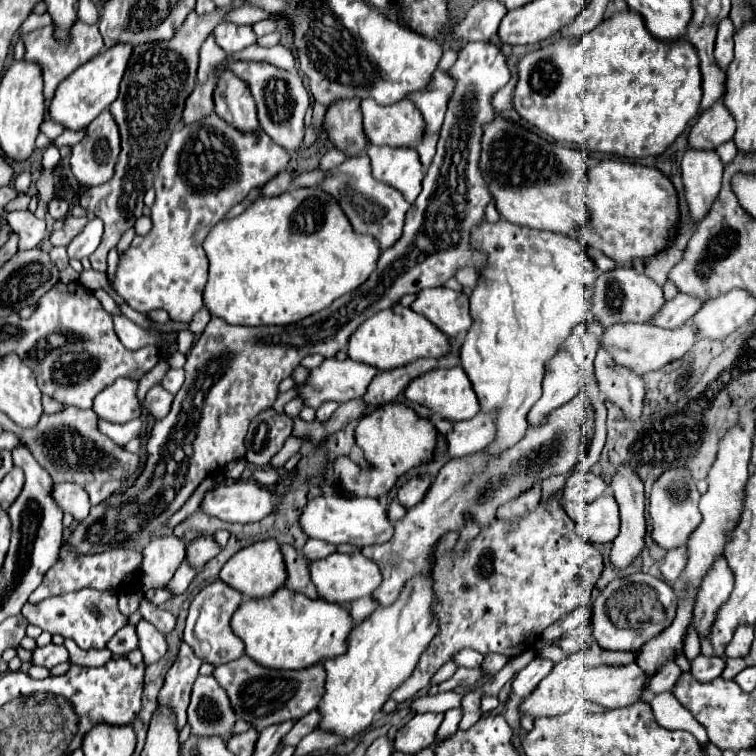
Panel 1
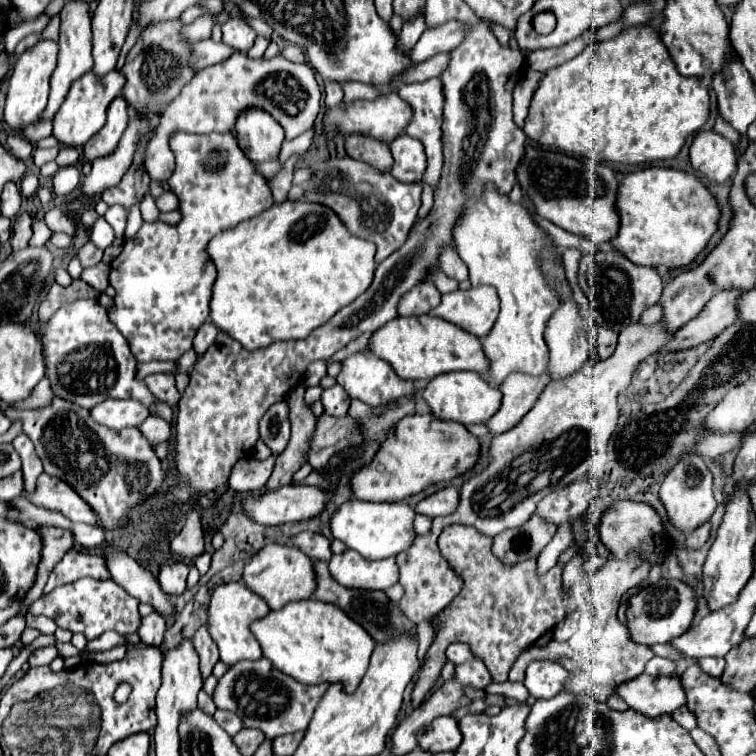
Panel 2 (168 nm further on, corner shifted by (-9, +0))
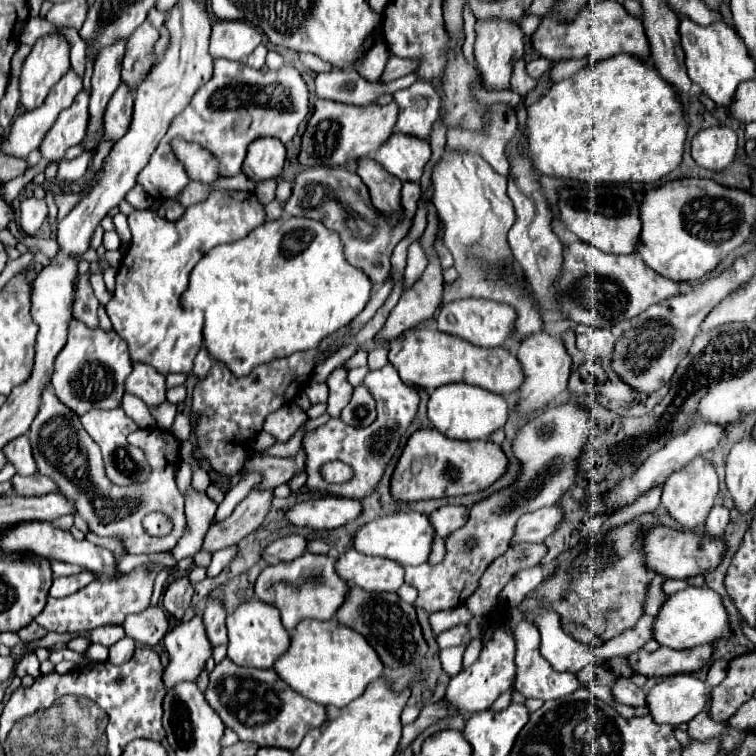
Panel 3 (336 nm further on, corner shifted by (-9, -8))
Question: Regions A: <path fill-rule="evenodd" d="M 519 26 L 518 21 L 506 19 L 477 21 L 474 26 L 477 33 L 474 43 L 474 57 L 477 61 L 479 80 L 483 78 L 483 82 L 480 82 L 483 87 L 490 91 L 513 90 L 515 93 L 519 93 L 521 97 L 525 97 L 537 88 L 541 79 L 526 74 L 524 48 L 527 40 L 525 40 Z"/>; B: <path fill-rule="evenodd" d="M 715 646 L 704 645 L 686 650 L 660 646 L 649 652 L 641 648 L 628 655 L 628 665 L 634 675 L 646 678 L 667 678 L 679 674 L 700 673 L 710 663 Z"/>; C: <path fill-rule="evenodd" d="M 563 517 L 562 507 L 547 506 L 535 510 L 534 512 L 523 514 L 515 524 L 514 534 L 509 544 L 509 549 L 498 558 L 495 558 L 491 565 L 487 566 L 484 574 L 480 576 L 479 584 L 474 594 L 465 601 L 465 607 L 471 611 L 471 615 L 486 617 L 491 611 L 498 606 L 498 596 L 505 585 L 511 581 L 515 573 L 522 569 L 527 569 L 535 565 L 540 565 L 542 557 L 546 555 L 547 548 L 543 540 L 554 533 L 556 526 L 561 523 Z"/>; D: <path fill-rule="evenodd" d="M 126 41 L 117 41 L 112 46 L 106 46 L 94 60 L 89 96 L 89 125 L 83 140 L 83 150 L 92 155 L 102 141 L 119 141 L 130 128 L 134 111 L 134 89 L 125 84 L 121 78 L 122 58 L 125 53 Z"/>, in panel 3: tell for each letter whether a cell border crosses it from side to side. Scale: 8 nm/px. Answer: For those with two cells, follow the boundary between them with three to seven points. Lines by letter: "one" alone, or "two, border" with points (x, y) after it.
A: two, border (524, 59), (522, 58), (512, 69), (509, 81), (510, 89)
B: one
C: two, border (542, 543), (522, 542), (510, 547)
D: two, border (121, 80), (105, 108), (103, 115), (103, 140)

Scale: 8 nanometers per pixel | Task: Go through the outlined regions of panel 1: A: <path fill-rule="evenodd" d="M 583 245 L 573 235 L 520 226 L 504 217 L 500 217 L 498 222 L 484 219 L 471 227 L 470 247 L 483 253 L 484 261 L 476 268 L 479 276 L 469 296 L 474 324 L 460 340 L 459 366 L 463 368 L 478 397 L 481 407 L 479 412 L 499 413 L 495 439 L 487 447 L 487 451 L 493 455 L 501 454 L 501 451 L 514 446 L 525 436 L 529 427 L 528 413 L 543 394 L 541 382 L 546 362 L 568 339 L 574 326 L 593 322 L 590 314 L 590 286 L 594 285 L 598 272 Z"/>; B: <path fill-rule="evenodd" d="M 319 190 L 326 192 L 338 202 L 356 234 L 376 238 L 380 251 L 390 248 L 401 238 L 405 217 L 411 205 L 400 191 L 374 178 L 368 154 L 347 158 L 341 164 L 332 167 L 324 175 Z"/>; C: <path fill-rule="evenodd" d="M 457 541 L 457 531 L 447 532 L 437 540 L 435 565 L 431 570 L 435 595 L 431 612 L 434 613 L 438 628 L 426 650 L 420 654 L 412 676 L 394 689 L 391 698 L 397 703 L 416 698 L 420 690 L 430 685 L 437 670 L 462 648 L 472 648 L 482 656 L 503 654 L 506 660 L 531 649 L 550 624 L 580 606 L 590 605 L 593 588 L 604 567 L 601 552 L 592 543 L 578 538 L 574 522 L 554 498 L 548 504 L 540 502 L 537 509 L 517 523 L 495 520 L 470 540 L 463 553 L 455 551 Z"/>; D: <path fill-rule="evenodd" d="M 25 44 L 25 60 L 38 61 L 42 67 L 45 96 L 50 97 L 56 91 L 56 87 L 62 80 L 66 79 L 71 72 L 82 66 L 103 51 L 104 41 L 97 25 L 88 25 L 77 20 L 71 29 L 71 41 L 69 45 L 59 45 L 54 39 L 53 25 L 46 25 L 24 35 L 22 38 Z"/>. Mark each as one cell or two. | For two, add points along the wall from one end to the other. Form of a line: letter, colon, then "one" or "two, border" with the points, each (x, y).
A: one
B: one
C: one
D: one

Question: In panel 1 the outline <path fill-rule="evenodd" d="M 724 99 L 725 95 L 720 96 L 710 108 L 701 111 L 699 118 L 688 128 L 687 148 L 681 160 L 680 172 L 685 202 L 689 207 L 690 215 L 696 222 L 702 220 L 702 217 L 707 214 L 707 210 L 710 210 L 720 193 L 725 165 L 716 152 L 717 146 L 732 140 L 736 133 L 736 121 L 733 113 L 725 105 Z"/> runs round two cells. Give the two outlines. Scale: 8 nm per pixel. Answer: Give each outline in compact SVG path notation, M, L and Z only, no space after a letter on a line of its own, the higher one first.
M725 95L720 96L710 108L701 111L699 118L688 128L687 145L692 148L713 150L723 142L733 139L736 121L724 99Z
M687 145L681 160L681 180L685 202L696 222L707 214L718 197L725 165L716 149L706 150Z

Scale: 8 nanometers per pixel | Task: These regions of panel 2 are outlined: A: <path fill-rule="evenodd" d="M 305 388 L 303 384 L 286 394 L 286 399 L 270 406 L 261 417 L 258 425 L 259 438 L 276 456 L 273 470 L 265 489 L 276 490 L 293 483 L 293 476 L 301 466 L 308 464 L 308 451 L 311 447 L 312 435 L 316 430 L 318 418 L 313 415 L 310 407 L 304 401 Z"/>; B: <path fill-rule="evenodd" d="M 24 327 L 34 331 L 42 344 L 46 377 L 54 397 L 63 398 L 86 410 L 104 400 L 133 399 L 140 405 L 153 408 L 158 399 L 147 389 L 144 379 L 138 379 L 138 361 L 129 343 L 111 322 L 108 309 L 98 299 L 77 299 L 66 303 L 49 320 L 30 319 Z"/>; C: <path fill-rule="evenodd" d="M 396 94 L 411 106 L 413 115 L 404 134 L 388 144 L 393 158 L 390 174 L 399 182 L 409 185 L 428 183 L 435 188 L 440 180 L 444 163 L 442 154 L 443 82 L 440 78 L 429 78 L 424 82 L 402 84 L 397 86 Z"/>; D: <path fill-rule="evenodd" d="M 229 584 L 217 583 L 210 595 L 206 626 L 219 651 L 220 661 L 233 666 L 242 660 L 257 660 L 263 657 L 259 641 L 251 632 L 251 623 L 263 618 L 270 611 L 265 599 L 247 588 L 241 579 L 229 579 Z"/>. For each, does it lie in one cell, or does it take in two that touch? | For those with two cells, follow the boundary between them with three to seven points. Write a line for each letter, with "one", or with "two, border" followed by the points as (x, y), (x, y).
A: two, border (285, 400), (288, 408), (290, 434), (284, 449), (276, 456)
B: one
C: two, border (404, 134), (415, 137), (422, 144), (427, 163), (421, 179), (422, 182)
D: one

